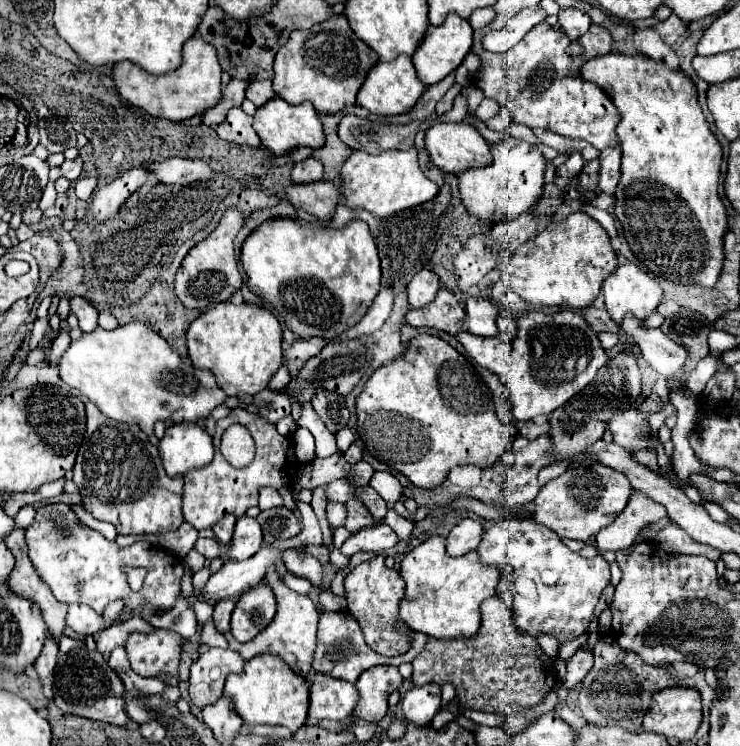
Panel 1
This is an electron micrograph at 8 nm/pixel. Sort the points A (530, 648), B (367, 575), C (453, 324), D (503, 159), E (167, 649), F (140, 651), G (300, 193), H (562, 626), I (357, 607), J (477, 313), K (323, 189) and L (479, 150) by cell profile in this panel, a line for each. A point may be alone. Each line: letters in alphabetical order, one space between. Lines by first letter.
A
B I
C
D
E F
G K
H
J
L

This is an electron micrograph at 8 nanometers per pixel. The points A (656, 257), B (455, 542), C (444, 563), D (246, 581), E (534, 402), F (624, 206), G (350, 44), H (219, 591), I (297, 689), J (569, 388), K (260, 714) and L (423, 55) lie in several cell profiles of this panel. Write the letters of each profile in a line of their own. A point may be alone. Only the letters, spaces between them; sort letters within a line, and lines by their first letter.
A F
B
C
D H
E J
G
I K
L

